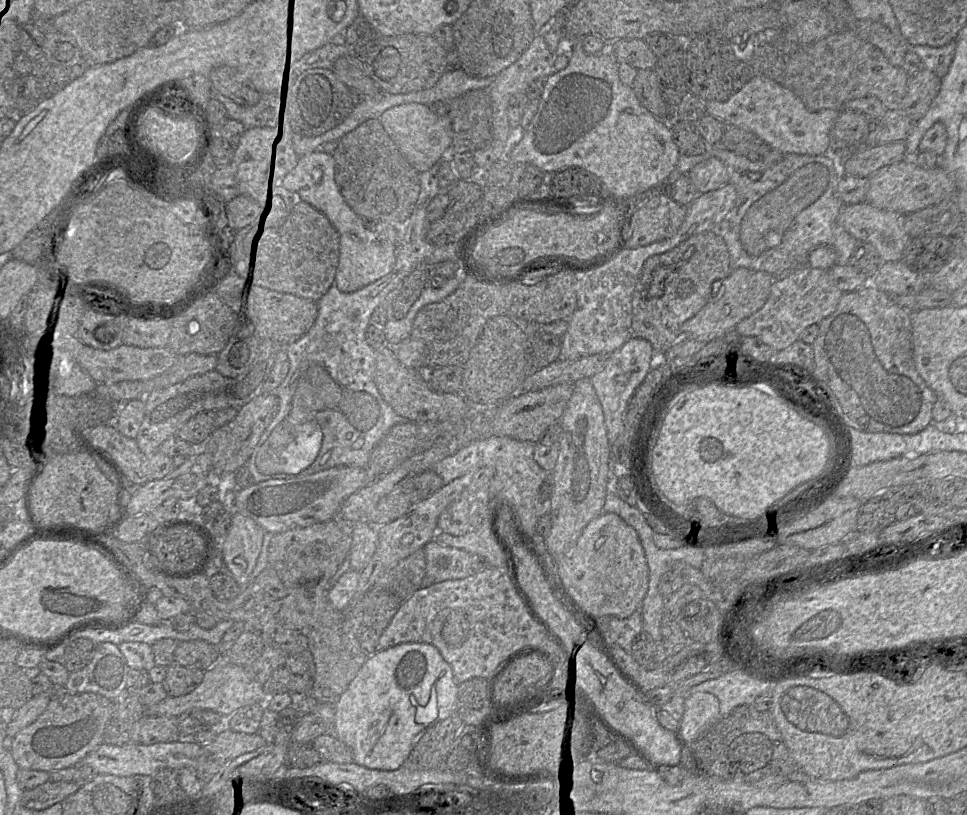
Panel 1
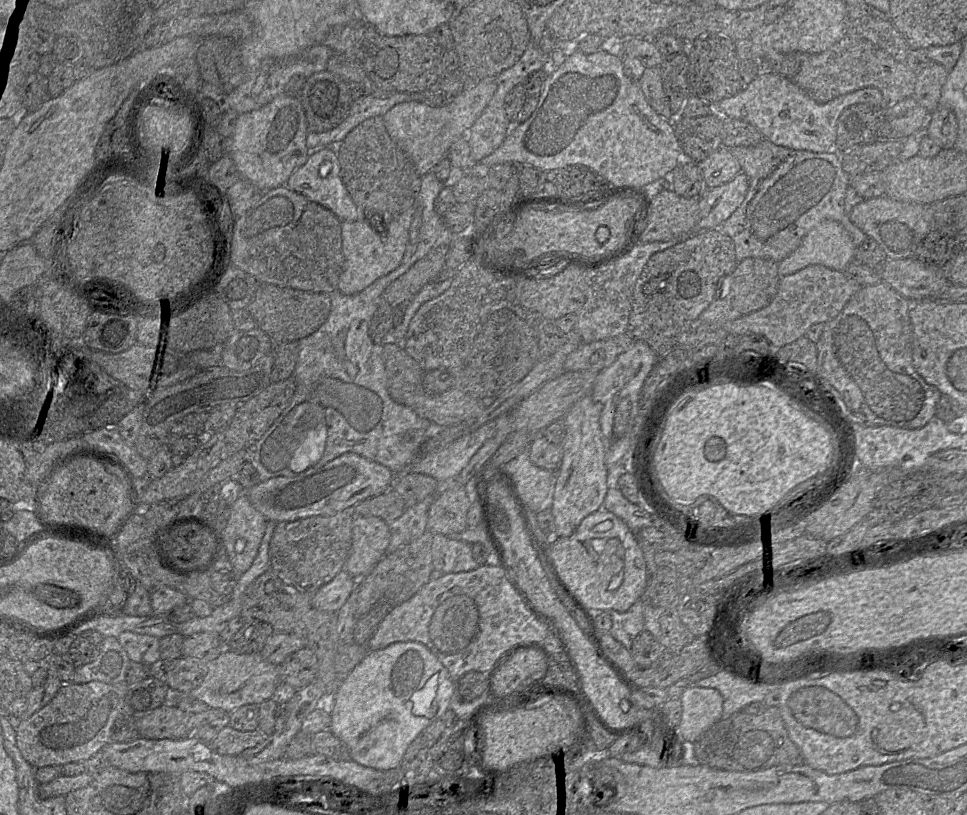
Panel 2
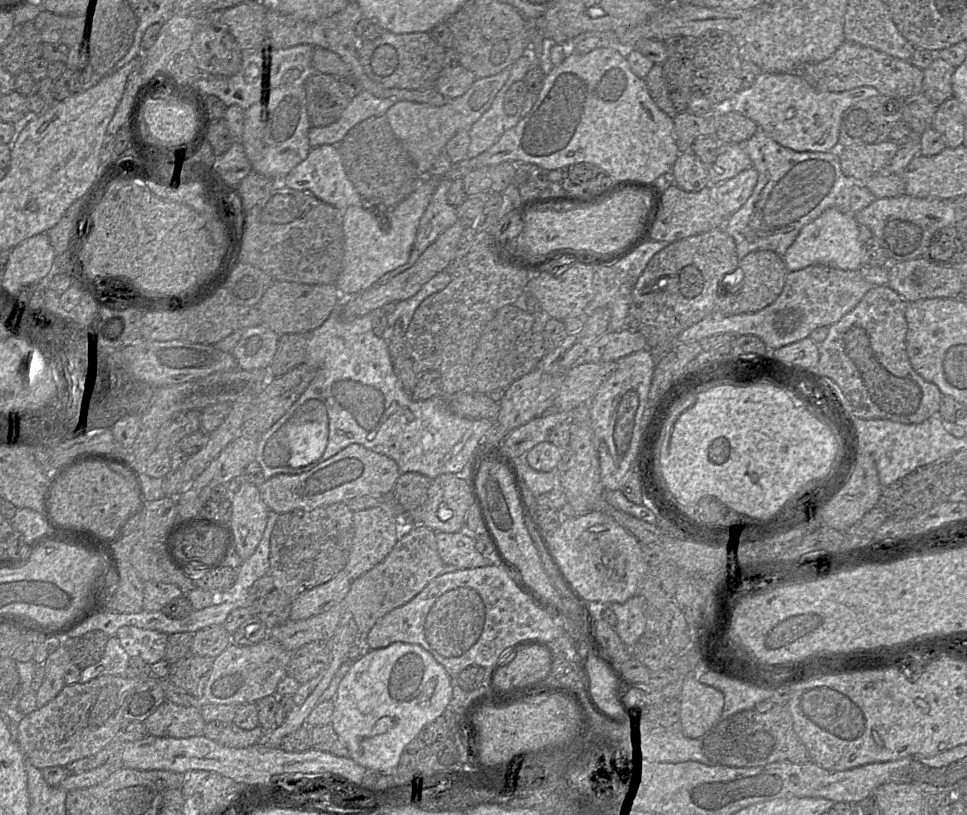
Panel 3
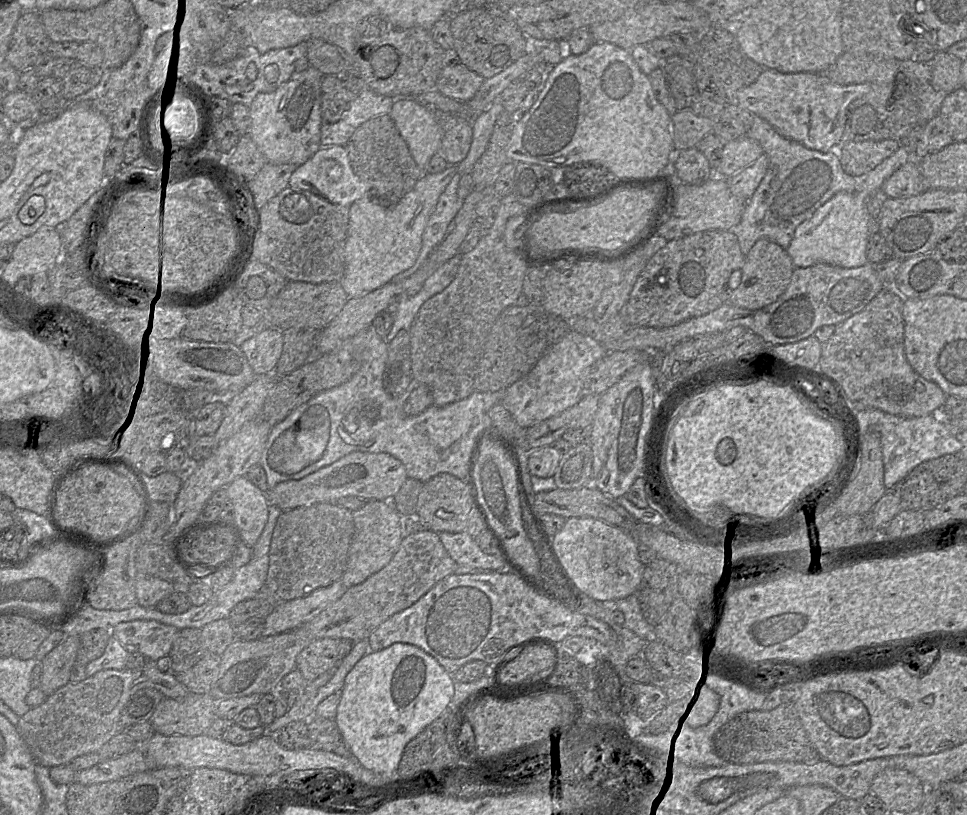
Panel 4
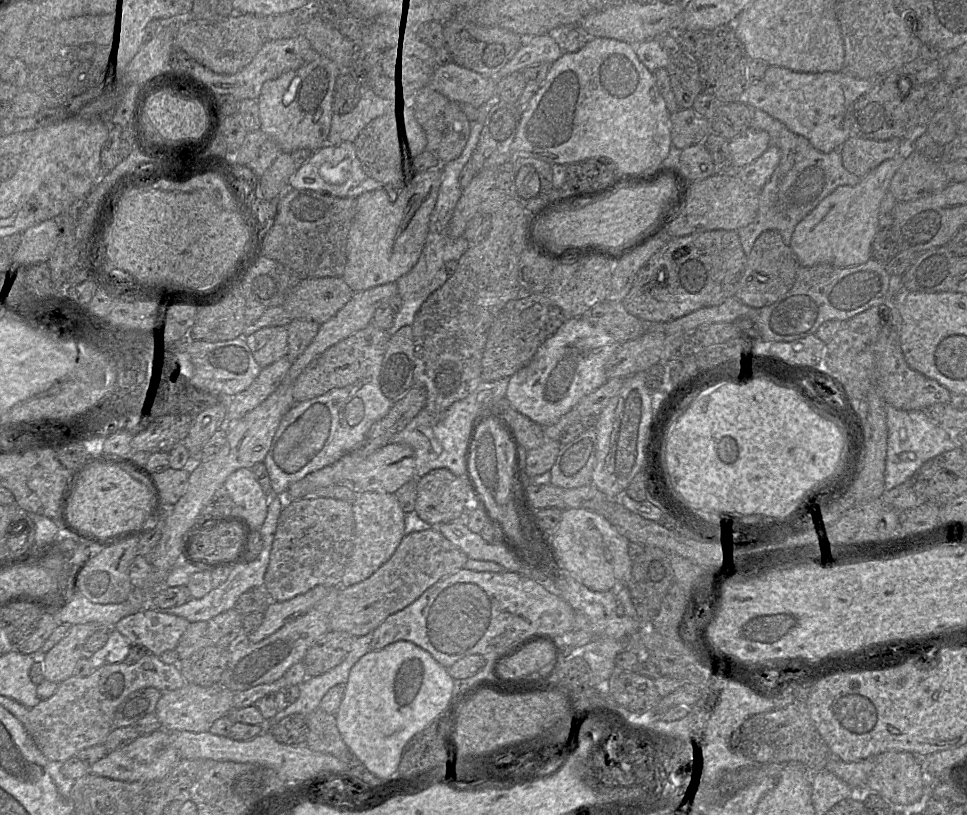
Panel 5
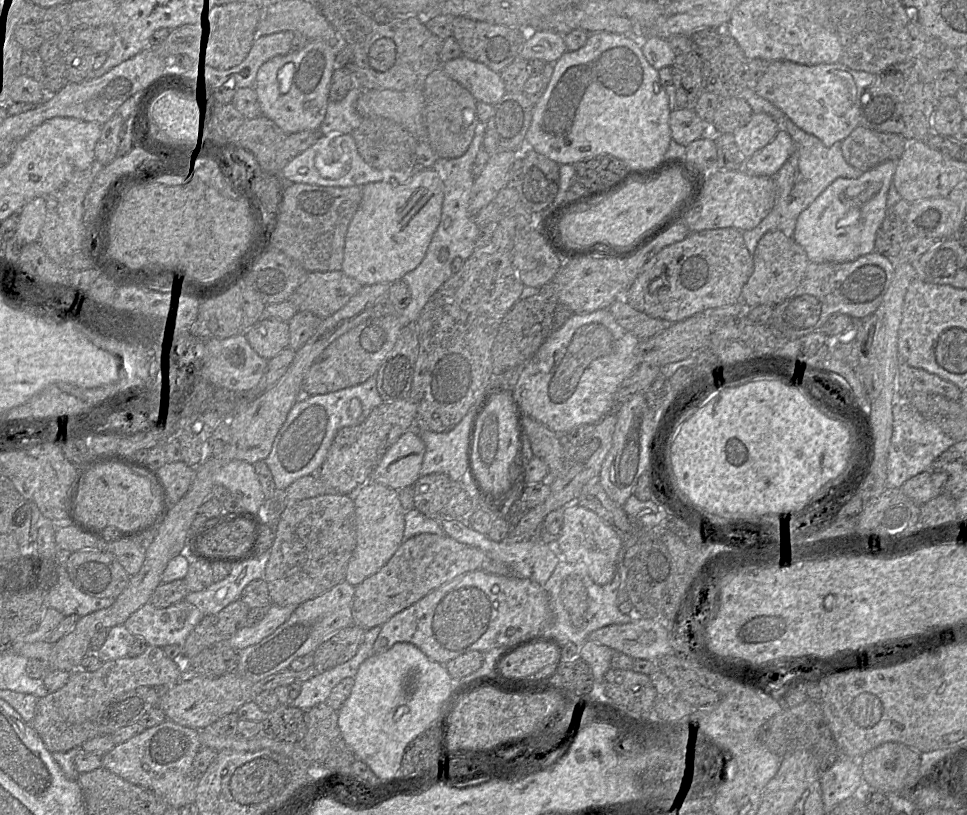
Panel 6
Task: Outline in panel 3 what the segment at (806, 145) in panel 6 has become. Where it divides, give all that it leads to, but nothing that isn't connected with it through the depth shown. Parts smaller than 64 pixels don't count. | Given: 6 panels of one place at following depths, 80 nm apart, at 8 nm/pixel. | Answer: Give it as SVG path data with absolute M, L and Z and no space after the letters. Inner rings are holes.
M759 127L750 139L738 144L749 155L752 167L758 172L758 180L752 194L739 210L727 218L721 228L734 239L739 260L748 253L759 250L770 250L783 256L802 227L815 220L825 210L836 208L842 213L851 213L851 190L857 182L841 171L838 150L797 152L780 145Z

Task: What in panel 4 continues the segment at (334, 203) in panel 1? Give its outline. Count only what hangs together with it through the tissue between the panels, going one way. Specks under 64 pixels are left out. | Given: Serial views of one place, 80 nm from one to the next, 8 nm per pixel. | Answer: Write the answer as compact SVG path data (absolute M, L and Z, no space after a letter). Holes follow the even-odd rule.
M343 145L321 146L311 158L295 169L289 178L289 186L318 191L330 202L346 206L371 195L371 187L353 172L348 152Z

